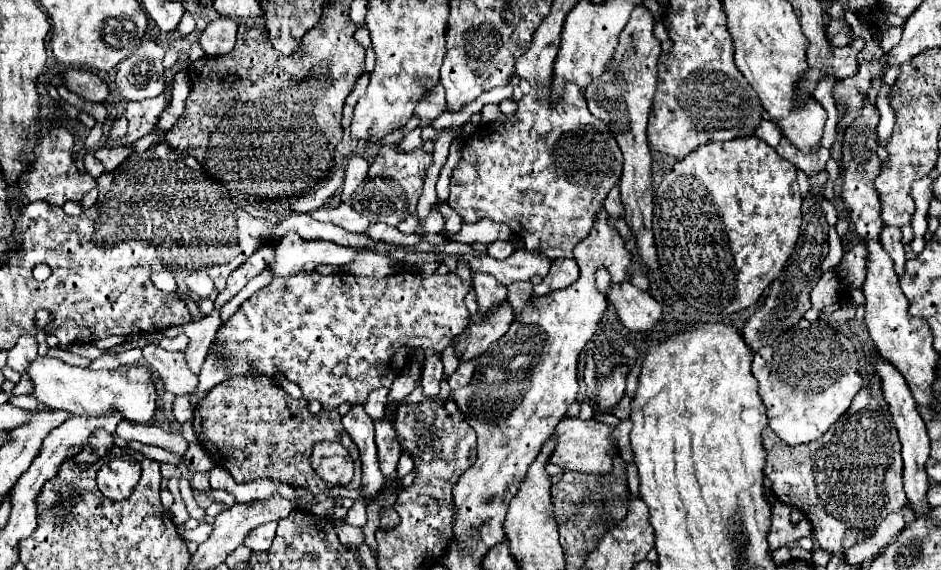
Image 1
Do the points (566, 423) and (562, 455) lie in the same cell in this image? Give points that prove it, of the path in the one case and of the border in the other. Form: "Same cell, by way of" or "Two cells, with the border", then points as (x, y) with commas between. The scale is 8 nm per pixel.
Same cell, by way of (567, 436)

